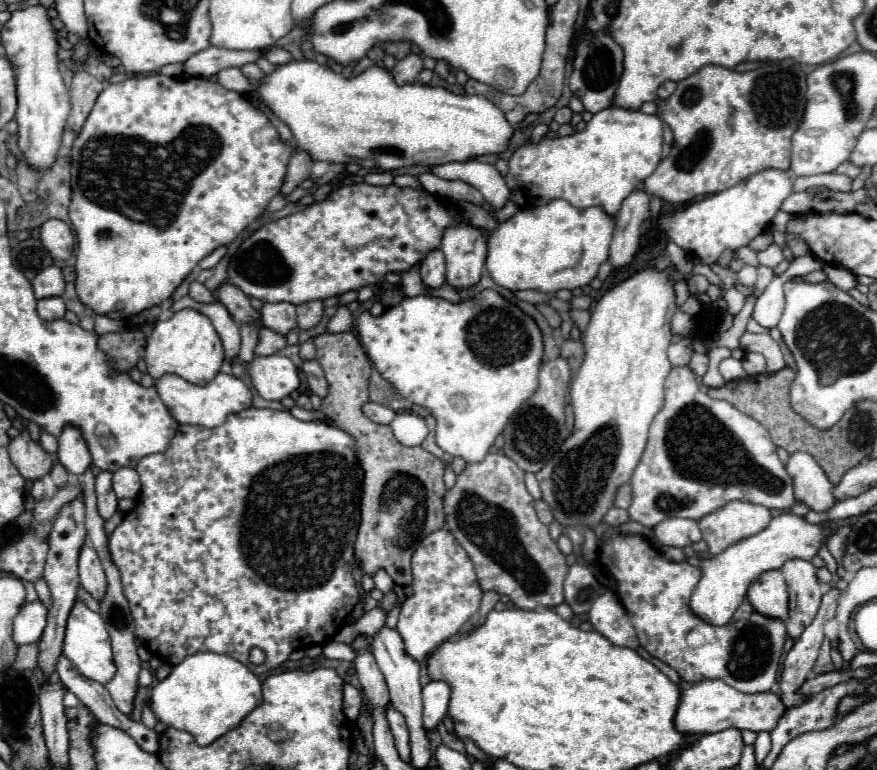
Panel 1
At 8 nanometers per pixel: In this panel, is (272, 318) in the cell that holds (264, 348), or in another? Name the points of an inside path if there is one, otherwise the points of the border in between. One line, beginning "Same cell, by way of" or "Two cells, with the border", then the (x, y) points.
Two cells, with the border (263, 326), (265, 328), (270, 329), (270, 331), (277, 333), (277, 336), (284, 336), (286, 338)

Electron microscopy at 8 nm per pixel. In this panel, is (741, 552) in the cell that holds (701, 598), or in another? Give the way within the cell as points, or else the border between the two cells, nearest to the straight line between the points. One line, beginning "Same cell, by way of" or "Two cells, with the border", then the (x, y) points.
Same cell, by way of (723, 579)

